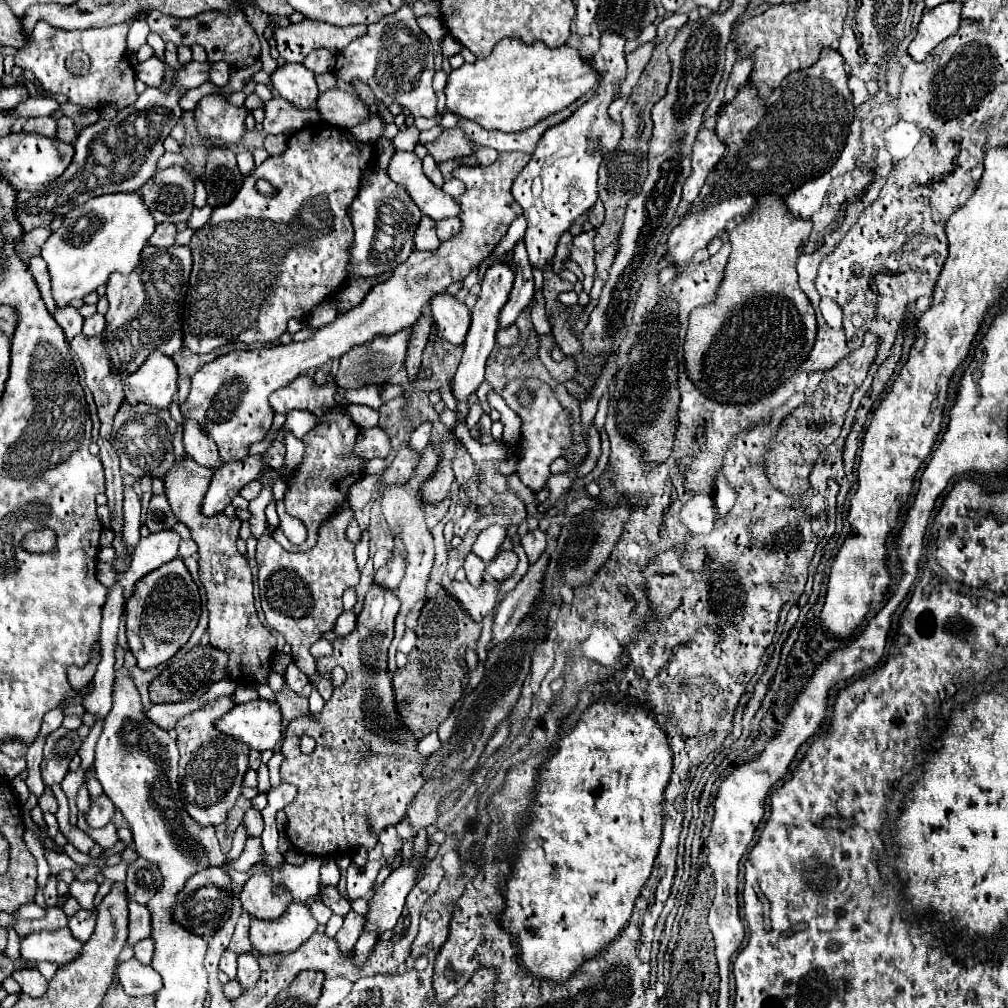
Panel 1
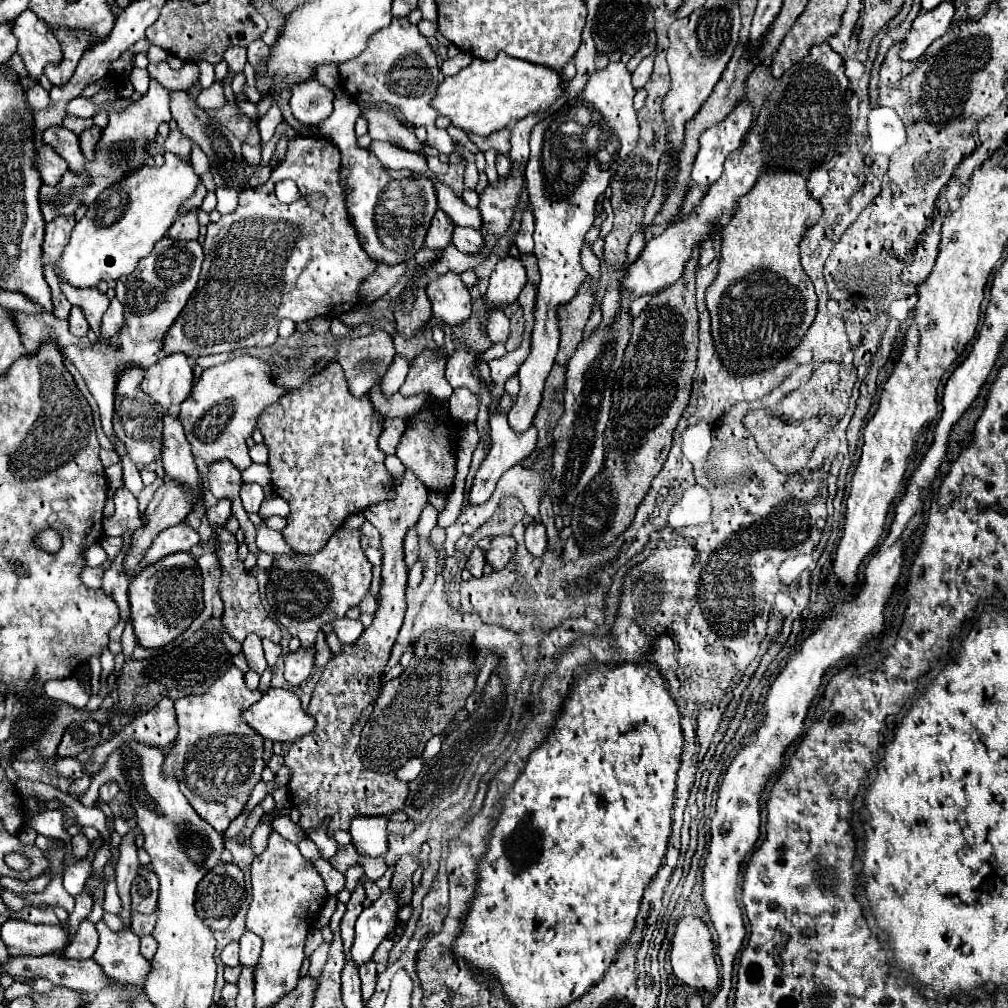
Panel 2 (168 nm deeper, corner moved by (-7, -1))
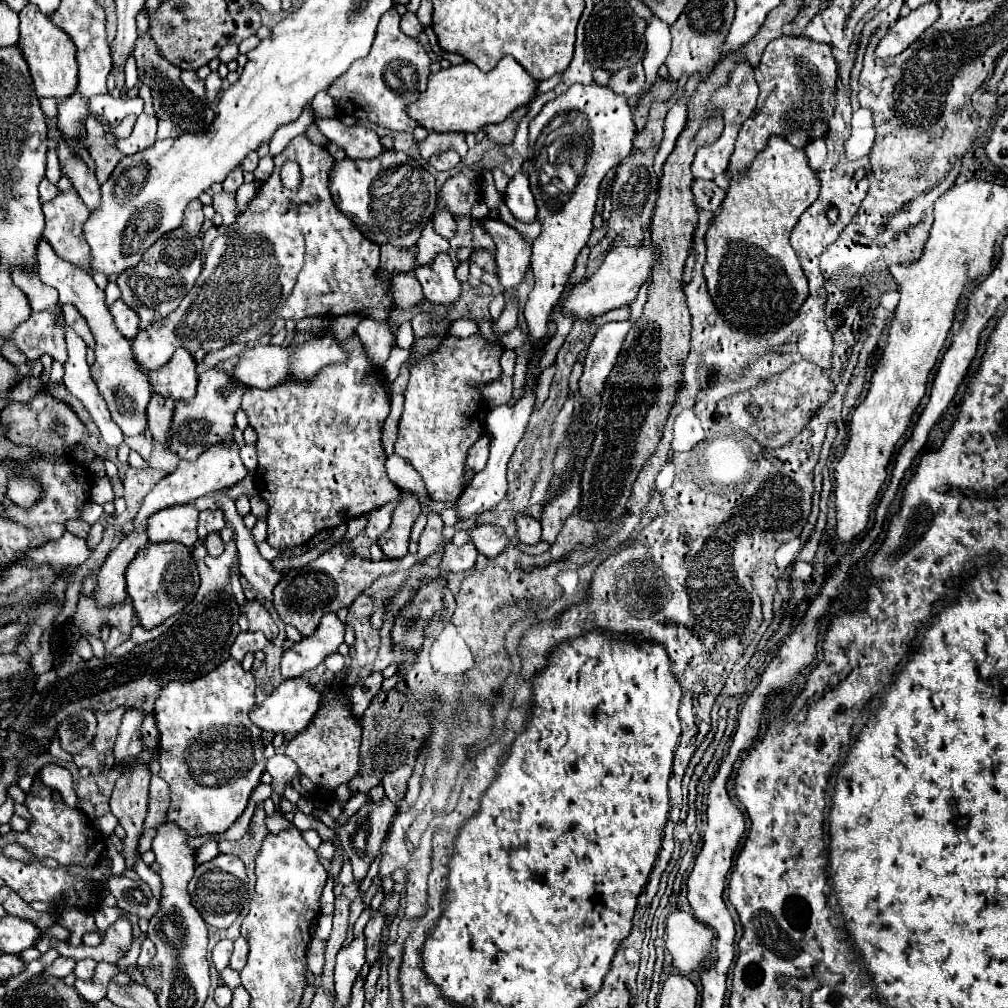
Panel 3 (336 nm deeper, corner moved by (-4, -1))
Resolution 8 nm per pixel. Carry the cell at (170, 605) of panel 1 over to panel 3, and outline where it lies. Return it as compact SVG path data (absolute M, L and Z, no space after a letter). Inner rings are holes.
M145 544L127 568L127 594L133 600L139 622L145 628L155 628L193 600L199 588L199 572L191 550L183 544Z

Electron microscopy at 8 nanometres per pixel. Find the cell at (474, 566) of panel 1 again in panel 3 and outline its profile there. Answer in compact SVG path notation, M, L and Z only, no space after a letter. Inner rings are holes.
M467 542L463 546L455 546L455 544L447 544L445 552L443 552L443 560L439 564L441 572L463 572L475 566L475 558L477 558L477 548L473 546L473 542Z

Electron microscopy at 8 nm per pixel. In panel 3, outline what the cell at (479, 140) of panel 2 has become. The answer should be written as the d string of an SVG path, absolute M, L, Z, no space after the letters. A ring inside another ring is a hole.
M521 106L521 108L517 108L515 112L511 112L511 114L507 116L507 120L503 120L503 122L499 122L499 124L485 126L485 134L487 134L489 138L493 138L493 140L495 140L497 144L501 144L501 146L511 144L513 138L515 138L515 130L517 130L517 126L519 126L519 120L527 114L527 110L529 110L529 106Z

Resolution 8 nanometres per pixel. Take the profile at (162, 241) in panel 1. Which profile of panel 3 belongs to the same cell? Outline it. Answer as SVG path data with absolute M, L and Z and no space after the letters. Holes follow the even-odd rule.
M193 200L191 206L187 206L185 210L185 216L183 216L183 228L187 230L189 236L197 236L201 232L201 226L203 226L203 204L199 200Z

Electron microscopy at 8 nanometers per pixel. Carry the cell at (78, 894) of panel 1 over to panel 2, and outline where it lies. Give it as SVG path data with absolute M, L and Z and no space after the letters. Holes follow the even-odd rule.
M98 922L96 930L100 934L100 946L94 952L94 960L102 966L106 976L142 988L142 980L152 972L152 964L140 954L140 938L130 930L112 932L104 922Z

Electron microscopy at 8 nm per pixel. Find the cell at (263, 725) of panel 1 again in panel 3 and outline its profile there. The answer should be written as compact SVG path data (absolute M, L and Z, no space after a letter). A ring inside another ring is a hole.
M291 678L291 680L285 680L279 688L275 688L273 694L269 694L267 700L251 712L251 720L263 730L299 734L307 728L307 724L311 722L319 706L321 706L321 692L315 690L315 686L303 678Z

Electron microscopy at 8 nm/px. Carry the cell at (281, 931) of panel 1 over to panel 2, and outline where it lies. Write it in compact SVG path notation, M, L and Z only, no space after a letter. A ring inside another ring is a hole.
M244 932L240 938L240 962L242 962L242 966L256 966L260 950L262 950L262 940L258 940L258 936L254 936L252 932Z

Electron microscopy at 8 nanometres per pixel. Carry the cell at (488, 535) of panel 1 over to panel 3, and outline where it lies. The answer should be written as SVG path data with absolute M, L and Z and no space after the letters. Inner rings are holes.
M431 514L427 528L421 534L418 546L418 552L415 554L407 554L399 560L379 560L379 562L367 562L357 558L351 550L349 550L349 540L353 540L359 532L365 530L367 526L367 518L359 516L355 520L351 520L347 524L347 534L345 538L335 544L331 550L323 552L317 560L313 560L311 564L303 566L303 568L293 568L289 574L283 576L283 580L275 586L273 590L273 604L275 610L279 614L279 618L285 624L295 626L303 636L311 636L319 624L319 620L323 618L323 614L327 612L337 612L341 608L349 608L351 602L373 584L375 578L379 578L381 574L391 574L395 570L409 570L413 564L423 560L425 557L433 554L436 549L447 543L453 543L457 546L471 541L469 534L466 531L458 532L450 541L446 541L441 534L443 530L443 520L439 514Z

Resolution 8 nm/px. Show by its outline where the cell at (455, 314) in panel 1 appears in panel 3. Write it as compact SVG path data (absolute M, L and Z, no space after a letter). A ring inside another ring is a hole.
M441 252L431 264L415 266L415 276L423 286L423 294L433 304L455 304L461 294L461 284L455 278L455 266L447 252Z

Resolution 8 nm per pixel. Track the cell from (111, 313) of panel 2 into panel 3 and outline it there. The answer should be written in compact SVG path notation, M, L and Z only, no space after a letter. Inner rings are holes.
M117 300L109 310L111 310L111 316L113 316L119 332L127 340L131 340L137 334L137 330L139 330L139 316L137 316L137 312L131 310L123 300Z

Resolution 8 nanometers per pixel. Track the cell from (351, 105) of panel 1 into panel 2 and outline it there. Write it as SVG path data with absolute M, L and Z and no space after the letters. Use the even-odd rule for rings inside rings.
M362 108L360 116L368 122L368 134L372 140L386 140L404 150L420 152L420 142L414 136L414 130L402 126L392 112L380 108Z

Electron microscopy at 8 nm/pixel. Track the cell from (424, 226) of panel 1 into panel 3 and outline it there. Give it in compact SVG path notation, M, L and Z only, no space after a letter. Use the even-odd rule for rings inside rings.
M435 212L435 218L433 218L433 224L435 224L435 232L441 234L443 238L451 240L457 232L457 224L455 224L455 218L451 216L451 212Z

